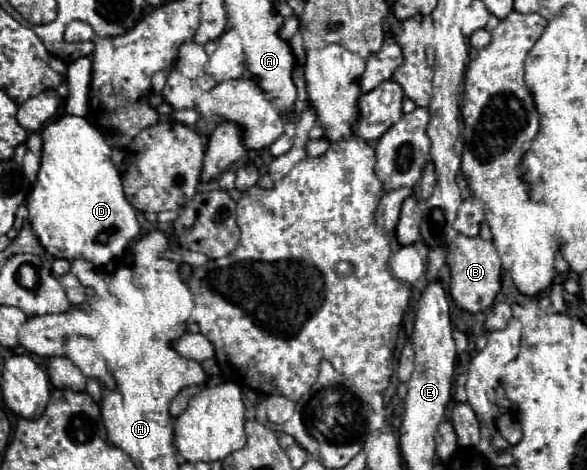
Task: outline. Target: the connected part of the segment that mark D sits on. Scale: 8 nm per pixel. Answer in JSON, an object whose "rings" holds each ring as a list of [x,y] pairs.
{"rings":[[[63,115],[43,129],[41,147],[41,167],[37,173],[37,183],[27,199],[31,227],[41,241],[41,245],[53,255],[67,261],[85,259],[97,267],[111,267],[113,259],[119,257],[125,245],[139,235],[137,213],[125,199],[121,191],[121,181],[117,167],[111,163],[111,147],[103,135],[87,123],[85,117]]]}

